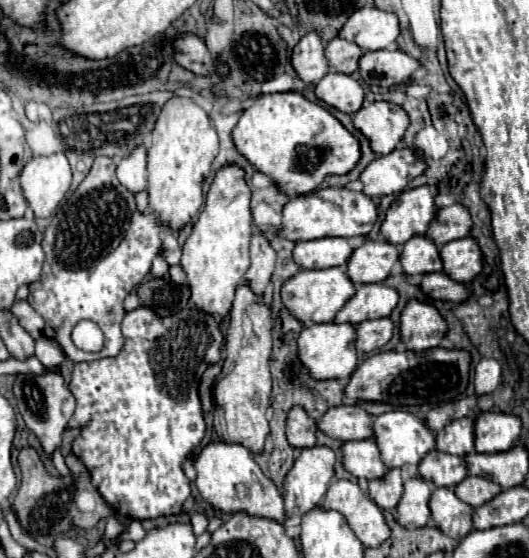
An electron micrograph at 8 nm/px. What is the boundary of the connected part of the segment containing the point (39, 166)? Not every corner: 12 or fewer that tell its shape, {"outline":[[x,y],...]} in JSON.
{"outline":[[63,153],[33,157],[21,187],[49,217],[71,185]]}

